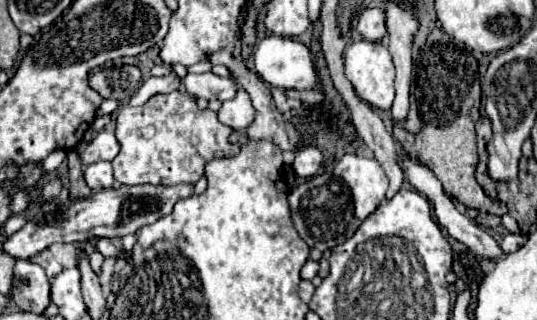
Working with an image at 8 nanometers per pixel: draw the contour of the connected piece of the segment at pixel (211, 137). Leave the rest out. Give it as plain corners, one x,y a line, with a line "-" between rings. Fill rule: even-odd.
185,91
153,95
139,107
121,105
115,121
115,135
121,151
113,159
113,169
115,179
123,185
195,185
203,177
207,161
239,153
239,145
231,145
227,141
233,129
219,123
217,113
211,109
197,109
195,99

